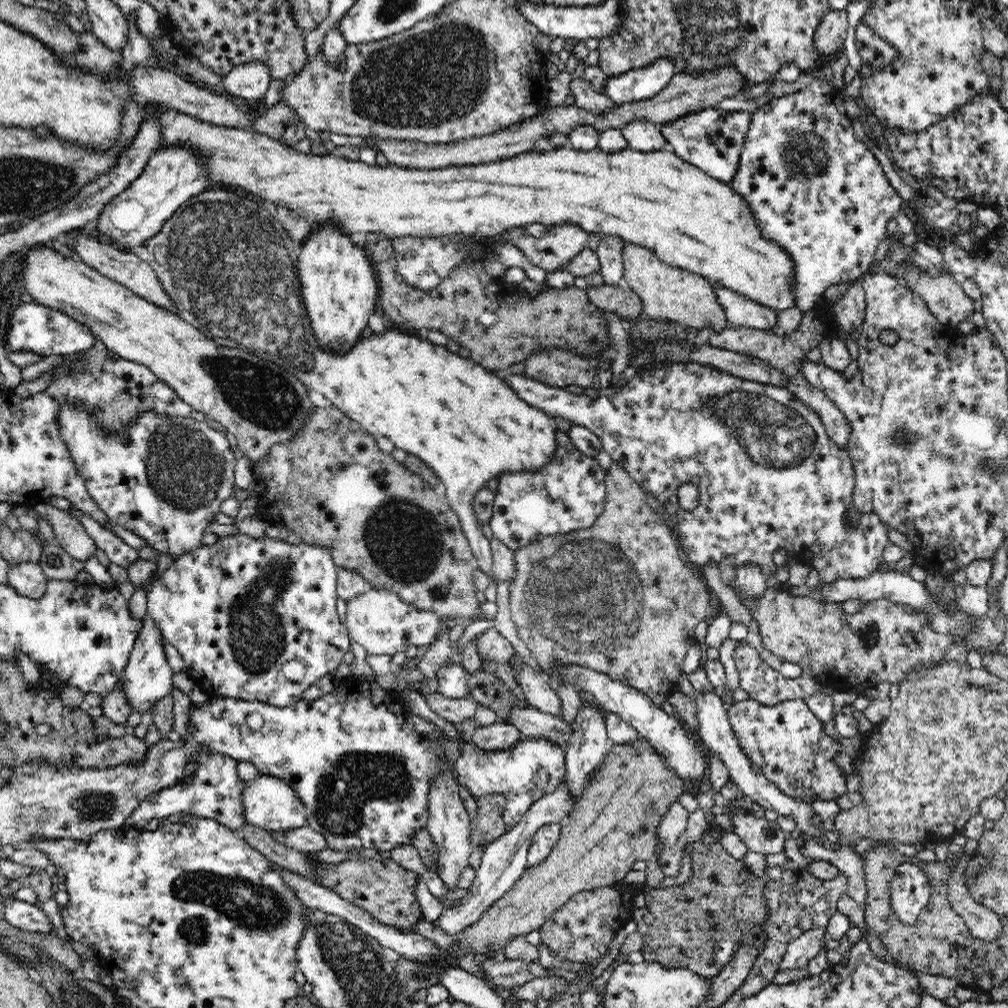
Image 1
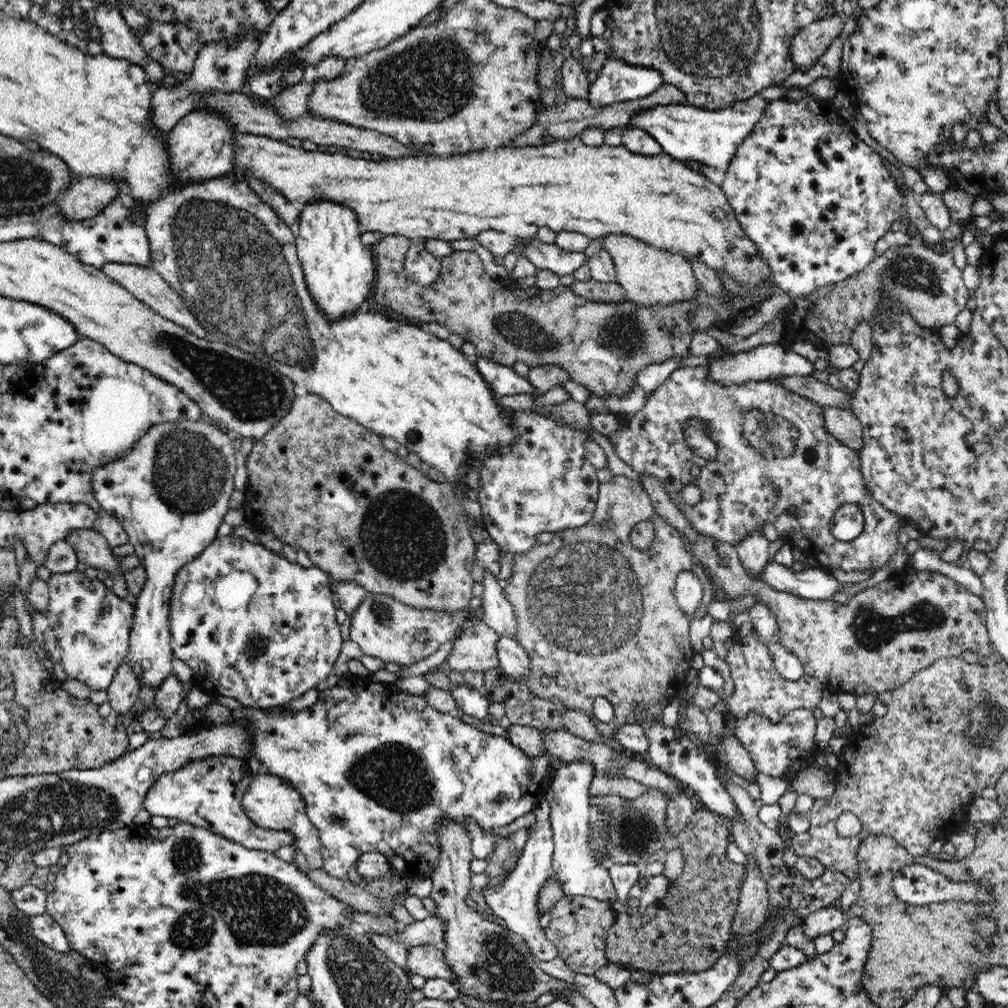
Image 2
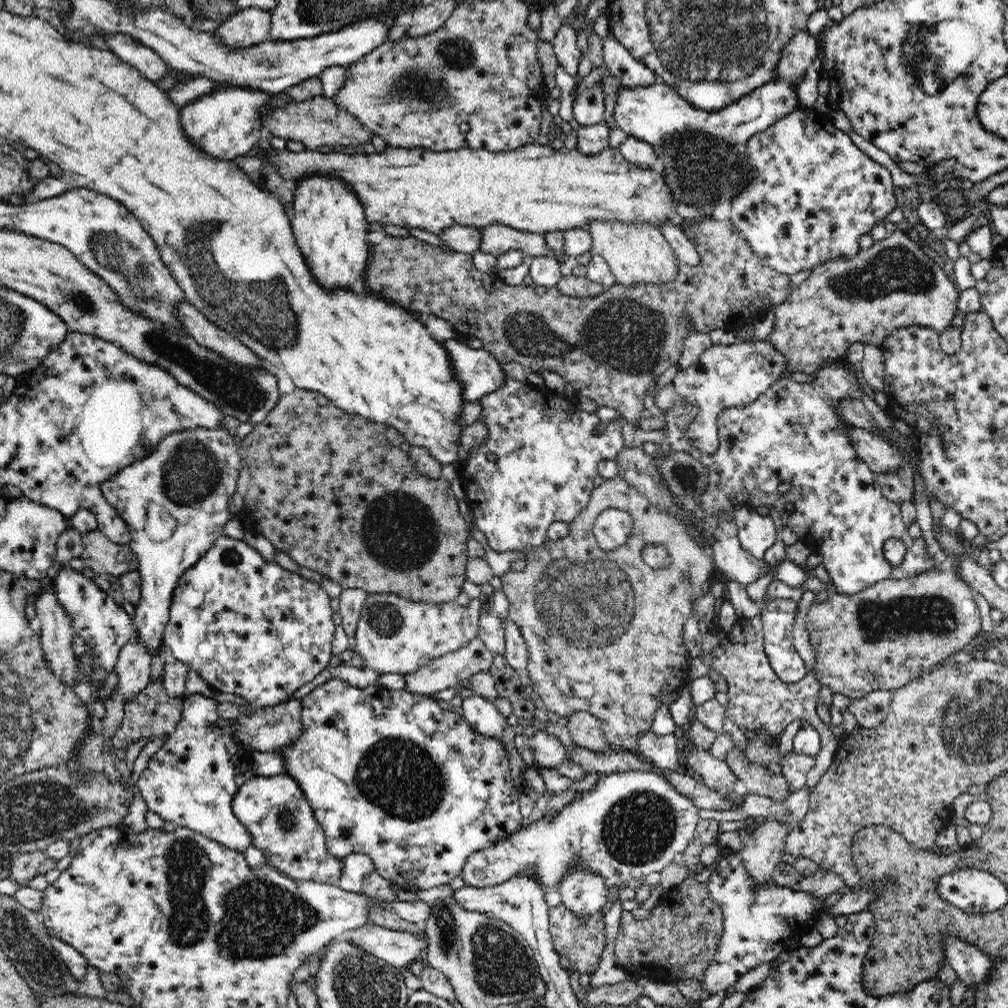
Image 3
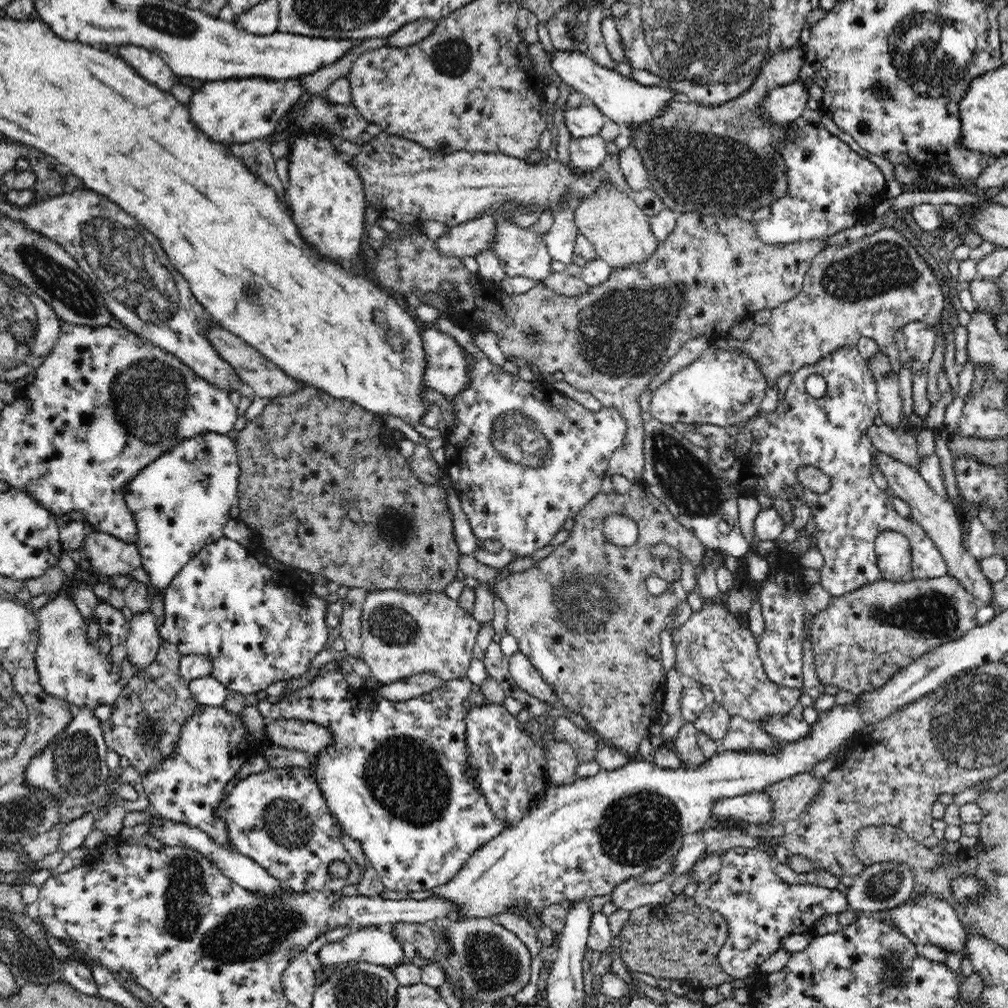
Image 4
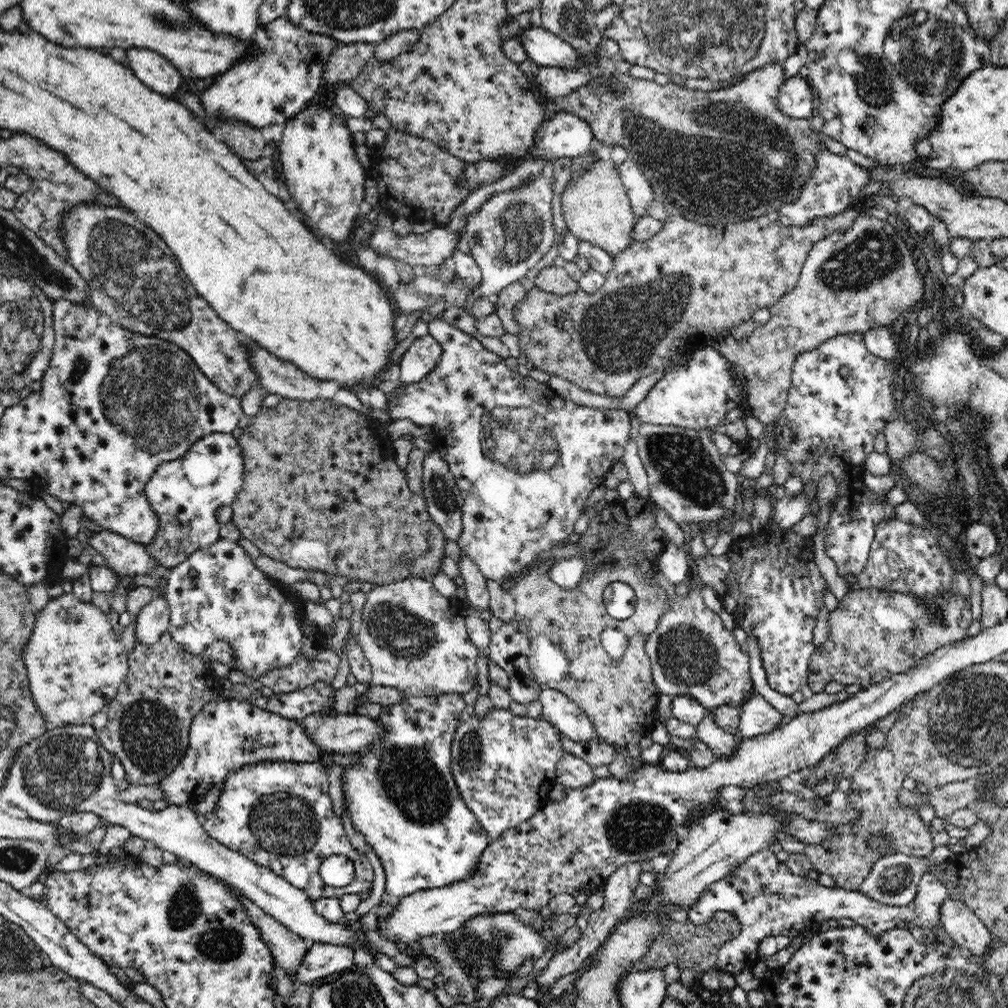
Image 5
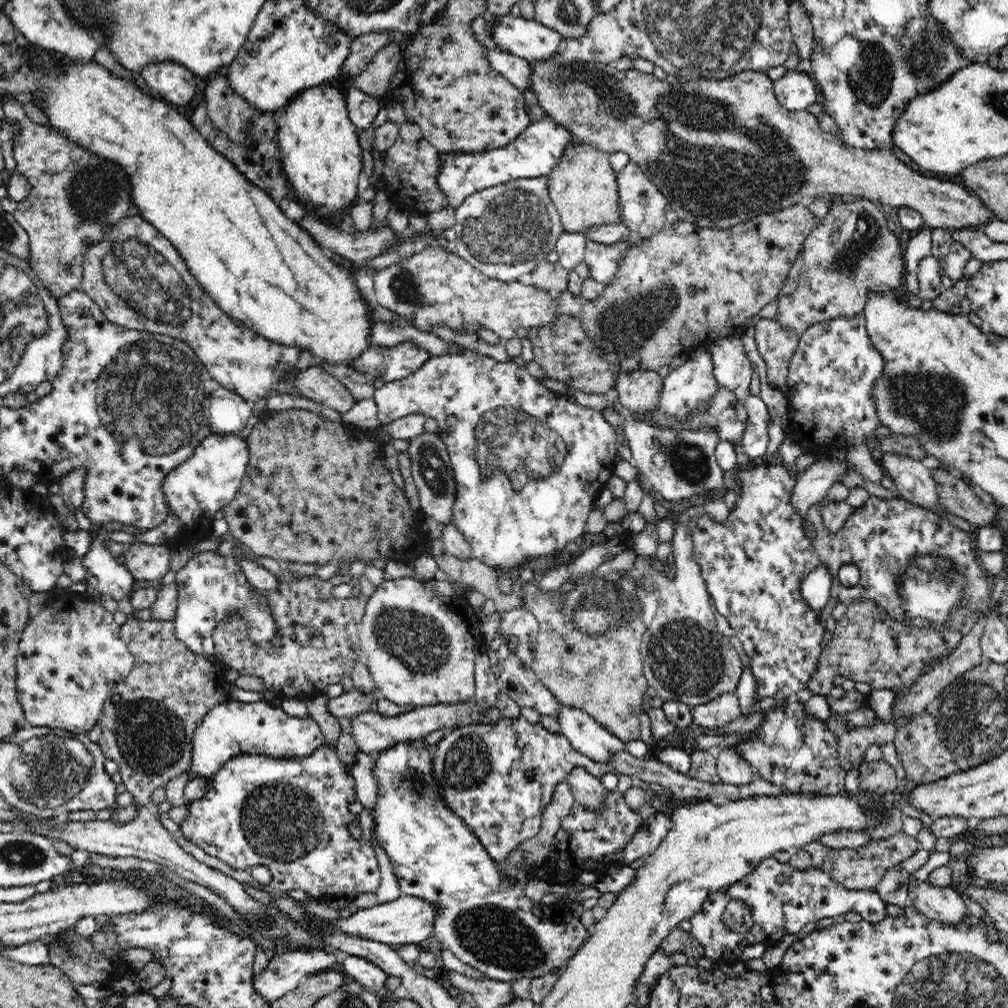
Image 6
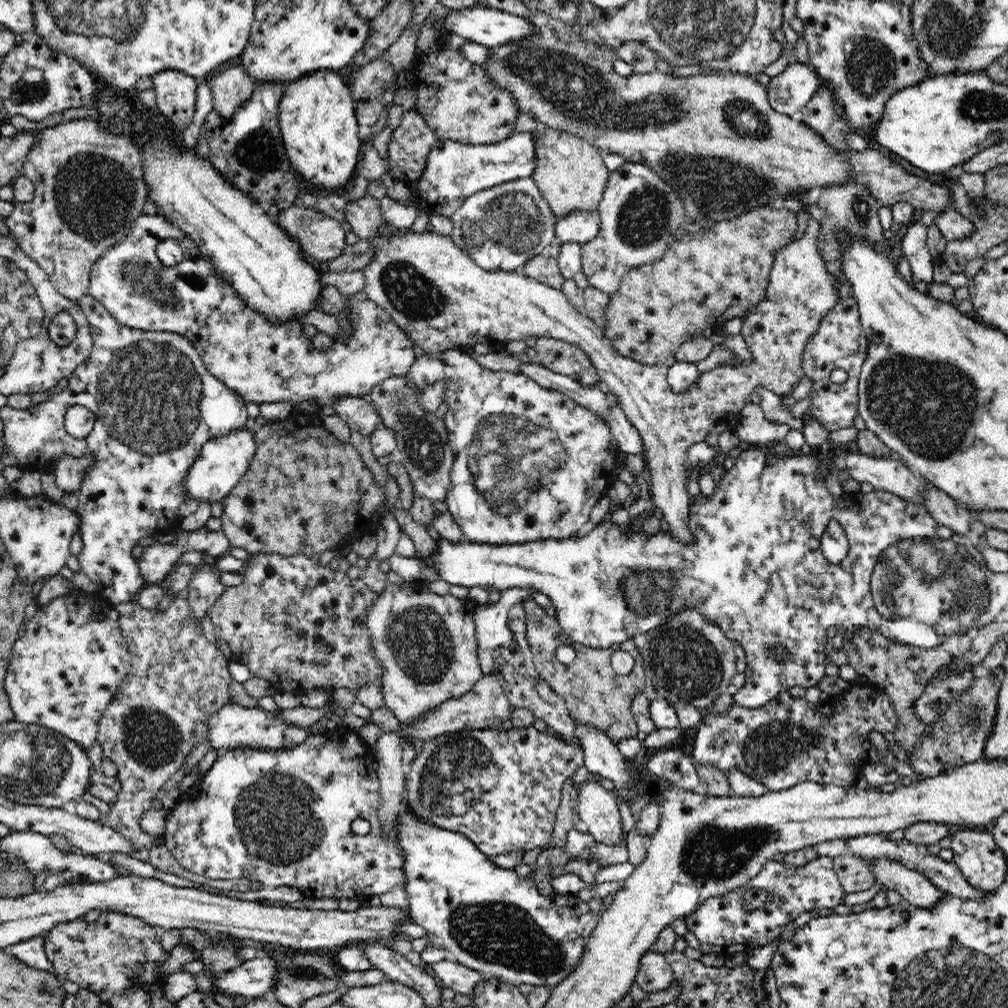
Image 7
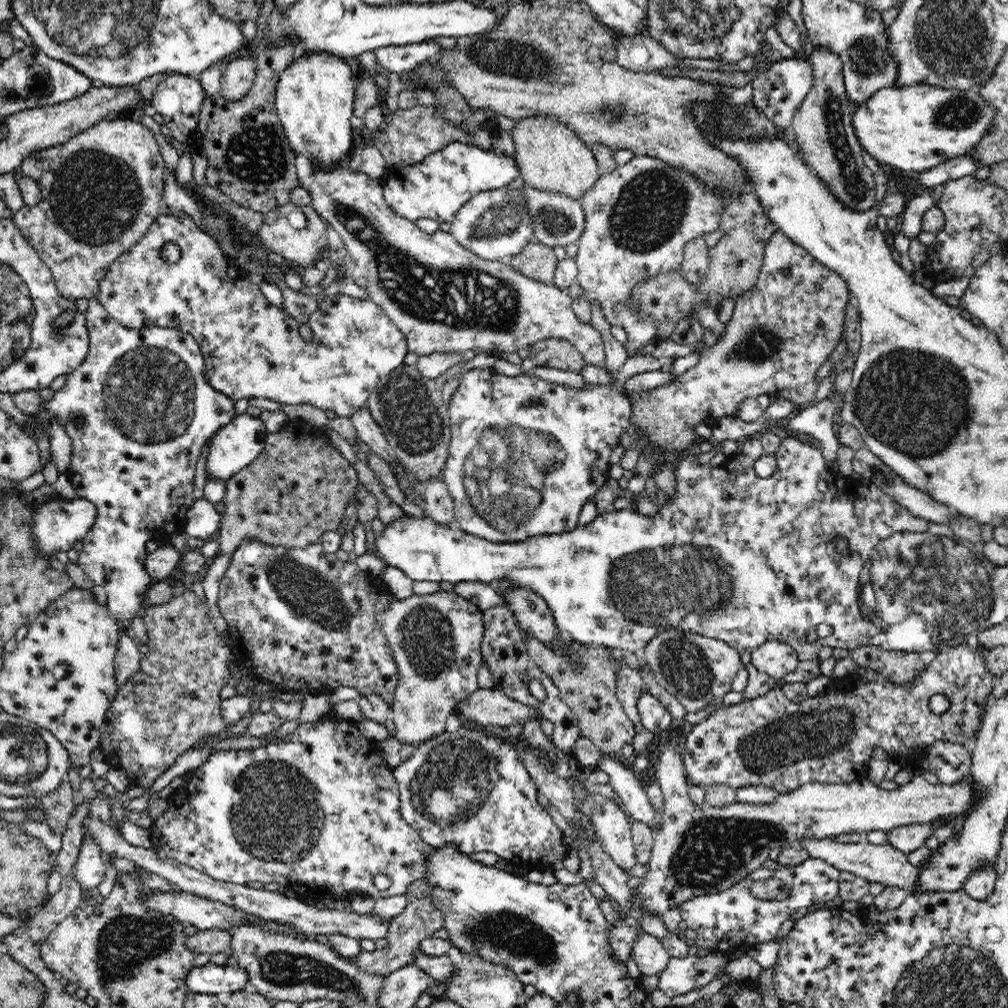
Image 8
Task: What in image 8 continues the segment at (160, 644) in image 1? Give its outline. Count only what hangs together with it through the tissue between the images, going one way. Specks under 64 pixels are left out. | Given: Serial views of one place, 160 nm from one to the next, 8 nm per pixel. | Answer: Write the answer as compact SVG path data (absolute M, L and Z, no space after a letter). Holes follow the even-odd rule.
M247 413L236 415L234 420L216 431L216 436L211 440L209 455L207 456L206 476L228 482L234 474L239 473L240 470L260 456L264 450L267 433L260 417L252 417Z

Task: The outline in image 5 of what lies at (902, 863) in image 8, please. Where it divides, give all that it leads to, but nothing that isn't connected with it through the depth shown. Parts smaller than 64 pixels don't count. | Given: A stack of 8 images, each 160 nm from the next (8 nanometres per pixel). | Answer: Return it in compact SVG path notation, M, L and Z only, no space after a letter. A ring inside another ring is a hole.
M948 895L939 915L945 931L959 948L976 956L994 950L994 939L988 927L964 903Z

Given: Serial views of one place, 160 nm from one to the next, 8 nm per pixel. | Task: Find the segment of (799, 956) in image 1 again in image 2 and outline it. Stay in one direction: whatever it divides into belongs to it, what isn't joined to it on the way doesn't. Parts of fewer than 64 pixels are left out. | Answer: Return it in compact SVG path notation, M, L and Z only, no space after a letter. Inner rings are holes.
M830 905L805 916L799 923L809 941L813 941L816 937L824 937L825 934L838 930L844 922L849 920L851 915L850 910L844 911L841 907Z

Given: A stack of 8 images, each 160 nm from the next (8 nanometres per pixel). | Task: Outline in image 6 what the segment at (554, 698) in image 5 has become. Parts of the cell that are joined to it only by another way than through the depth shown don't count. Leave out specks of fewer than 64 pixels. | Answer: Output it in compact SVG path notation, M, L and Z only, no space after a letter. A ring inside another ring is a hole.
M560 706L558 721L561 734L572 746L594 762L612 763L612 756L625 749L625 742L608 732L582 709Z

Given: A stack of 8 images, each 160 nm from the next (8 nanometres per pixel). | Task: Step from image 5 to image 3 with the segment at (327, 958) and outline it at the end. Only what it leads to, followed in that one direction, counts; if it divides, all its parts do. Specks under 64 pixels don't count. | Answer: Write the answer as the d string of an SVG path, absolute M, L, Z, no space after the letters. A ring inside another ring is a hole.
M368 922L355 930L351 942L390 966L406 970L427 947L427 935L390 930Z

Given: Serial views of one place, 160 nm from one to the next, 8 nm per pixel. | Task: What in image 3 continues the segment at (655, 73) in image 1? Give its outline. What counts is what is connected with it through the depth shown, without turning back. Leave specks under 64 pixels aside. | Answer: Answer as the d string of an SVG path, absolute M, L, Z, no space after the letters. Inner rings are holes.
M610 32L603 40L603 60L610 75L622 81L620 89L639 89L660 82L659 77L641 62L636 61ZM599 86L584 91L574 101L573 116L581 127L602 123L604 113L604 95Z

